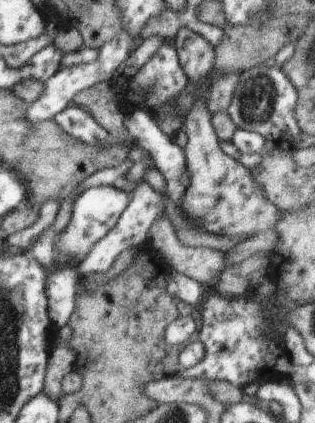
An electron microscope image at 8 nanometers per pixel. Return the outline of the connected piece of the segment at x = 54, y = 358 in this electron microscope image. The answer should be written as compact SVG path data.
M65 345L54 348L50 352L43 387L43 393L47 395L47 399L51 397L53 401L59 401L64 395L61 383L65 375L75 369L73 363L75 363L75 353Z

